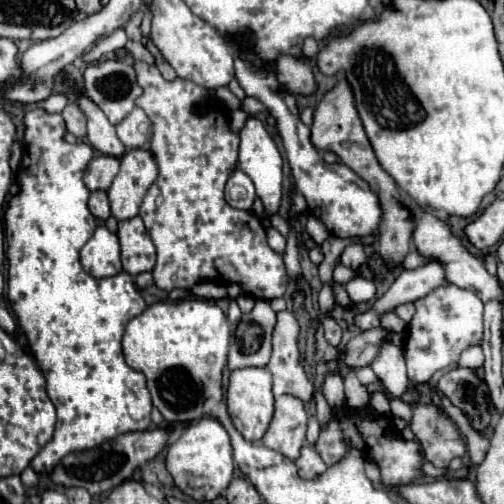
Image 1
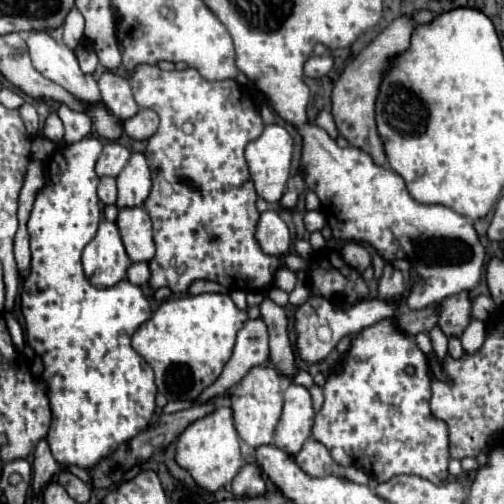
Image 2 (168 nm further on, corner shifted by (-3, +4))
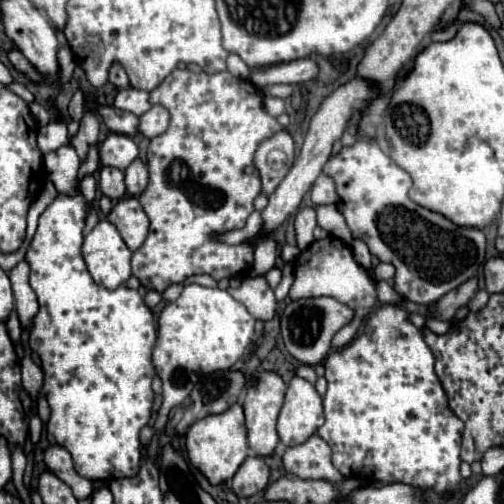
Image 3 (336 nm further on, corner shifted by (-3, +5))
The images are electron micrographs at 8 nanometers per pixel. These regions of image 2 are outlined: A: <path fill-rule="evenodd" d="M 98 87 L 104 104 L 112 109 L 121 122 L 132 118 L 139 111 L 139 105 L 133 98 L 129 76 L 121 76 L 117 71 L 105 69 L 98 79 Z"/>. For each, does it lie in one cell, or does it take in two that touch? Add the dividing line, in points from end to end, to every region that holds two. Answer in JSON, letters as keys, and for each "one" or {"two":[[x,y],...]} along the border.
{"A":"one"}

